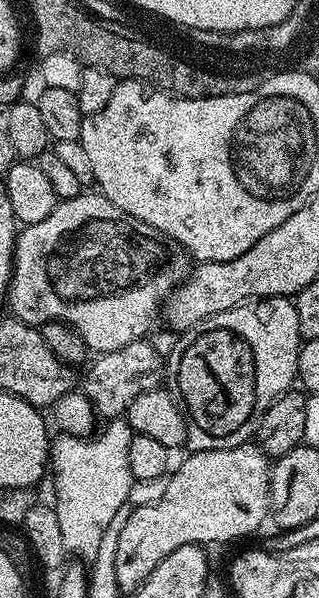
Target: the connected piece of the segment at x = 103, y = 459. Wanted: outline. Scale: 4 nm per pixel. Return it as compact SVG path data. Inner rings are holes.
M124 418L111 419L105 426L102 432L100 430L89 437L57 433L48 448L48 462L51 475L54 474L56 490L53 507L60 525L60 536L64 536L67 552L86 558L82 560L92 560L98 553L104 530L118 508L129 501L130 486L134 481L128 466L128 448L134 435L133 430Z

